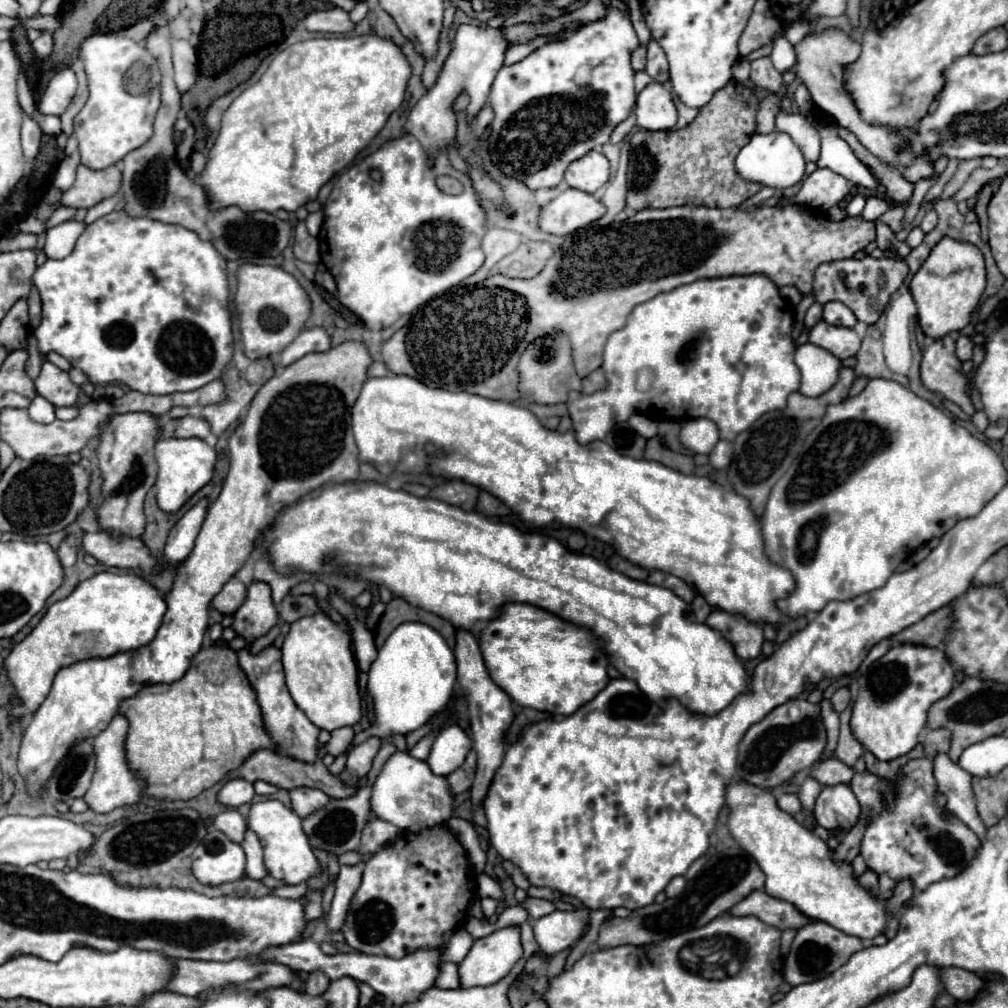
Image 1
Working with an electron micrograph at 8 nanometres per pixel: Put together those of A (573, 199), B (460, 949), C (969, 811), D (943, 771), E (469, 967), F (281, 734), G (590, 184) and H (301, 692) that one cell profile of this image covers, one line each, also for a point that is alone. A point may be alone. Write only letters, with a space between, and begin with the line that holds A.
A
B
C D
E
F
G
H

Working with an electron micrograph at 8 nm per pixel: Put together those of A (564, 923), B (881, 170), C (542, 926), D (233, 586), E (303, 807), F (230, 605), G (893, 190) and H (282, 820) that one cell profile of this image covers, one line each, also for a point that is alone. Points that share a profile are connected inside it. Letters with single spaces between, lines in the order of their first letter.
A C
B G
D F
E
H

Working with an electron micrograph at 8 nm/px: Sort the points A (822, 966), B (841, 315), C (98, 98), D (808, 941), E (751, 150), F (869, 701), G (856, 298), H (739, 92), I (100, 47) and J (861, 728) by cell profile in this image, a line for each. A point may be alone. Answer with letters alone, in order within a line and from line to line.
A D
B
C I
E
F J
G
H

